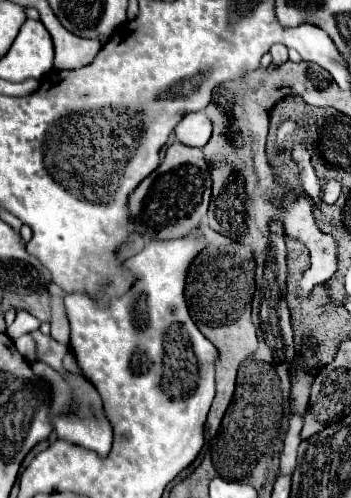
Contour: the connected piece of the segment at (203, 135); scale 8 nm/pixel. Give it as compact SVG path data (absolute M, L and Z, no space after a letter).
M195 111L183 117L183 121L177 125L175 135L177 141L189 145L189 147L203 147L211 137L211 121L203 111Z

